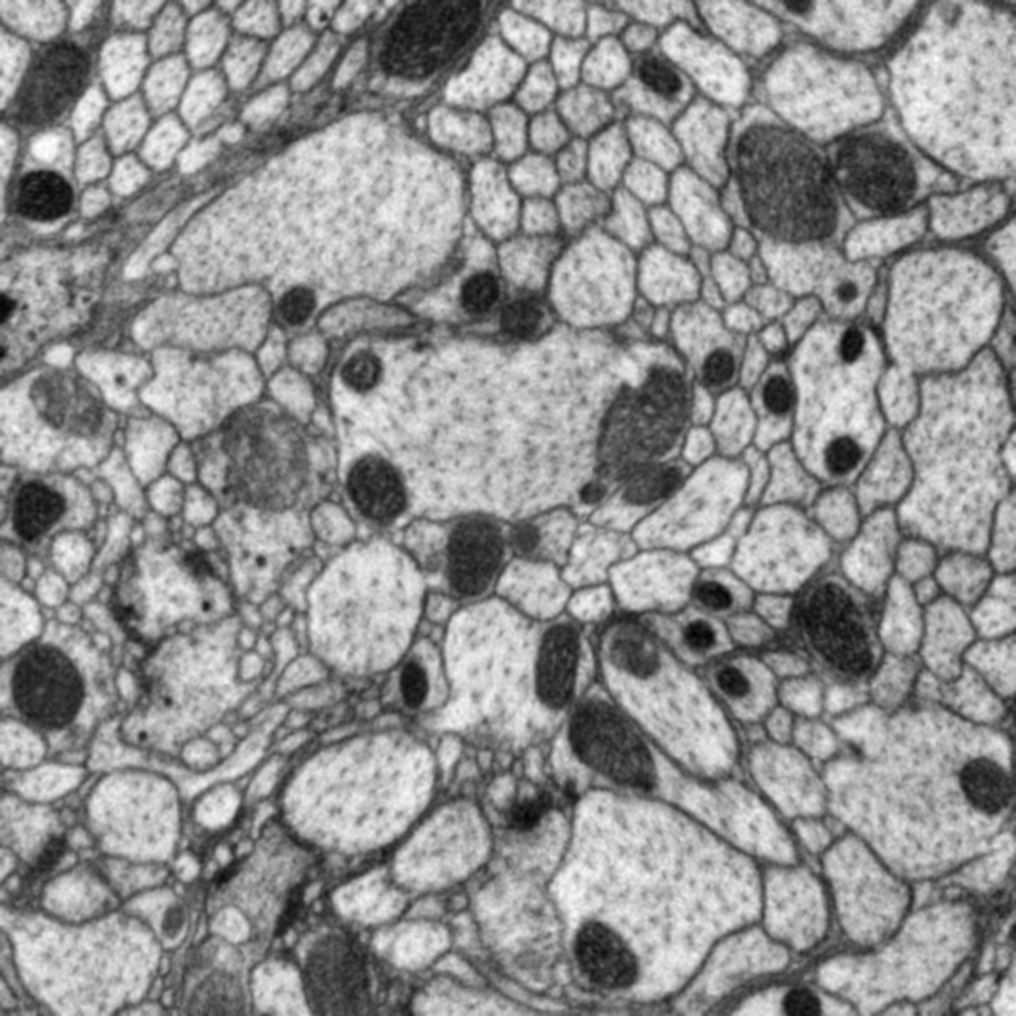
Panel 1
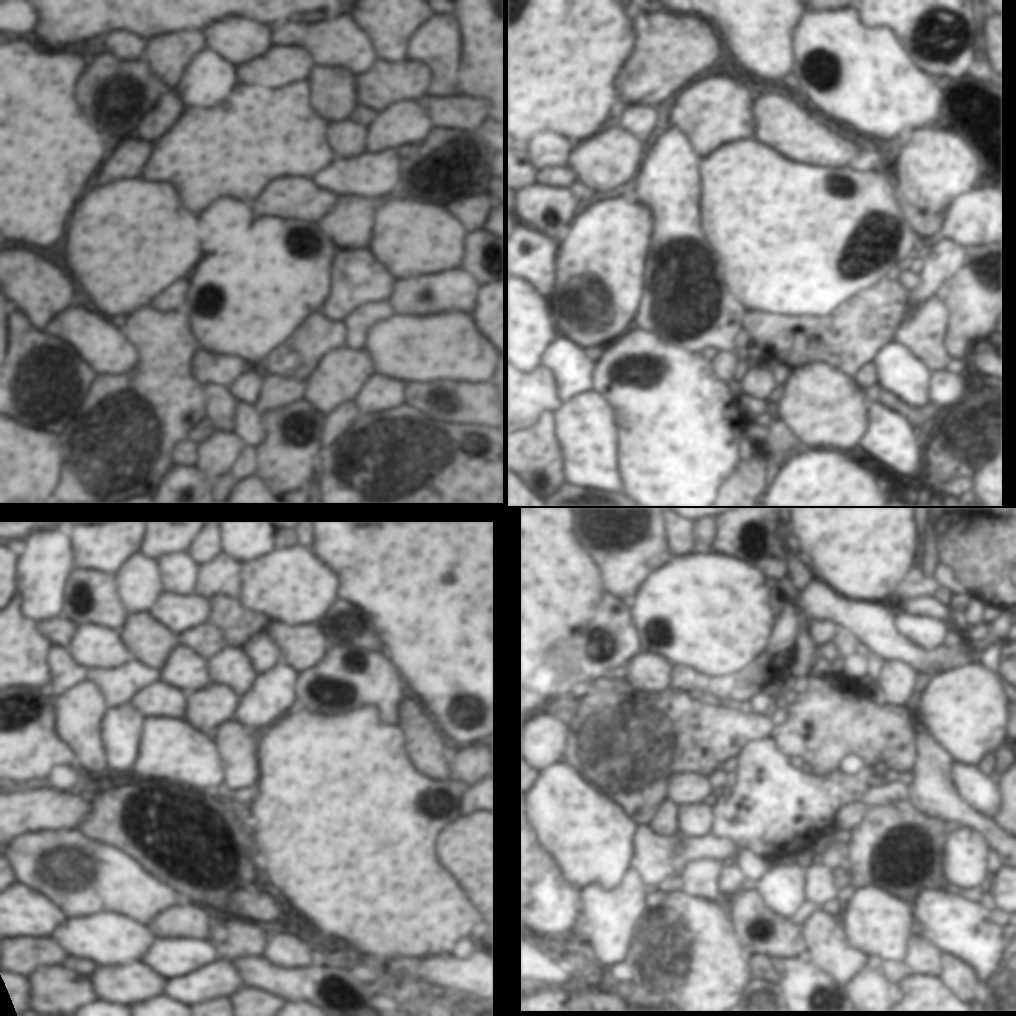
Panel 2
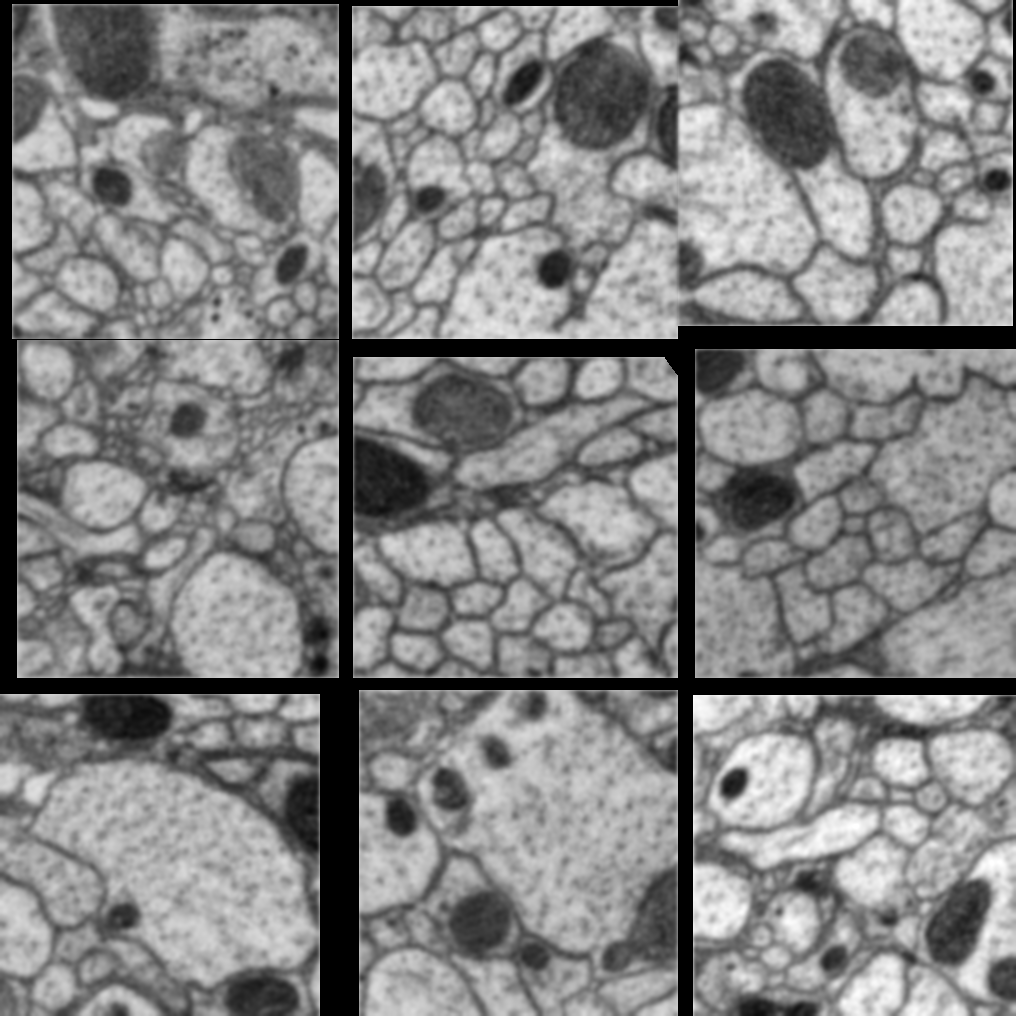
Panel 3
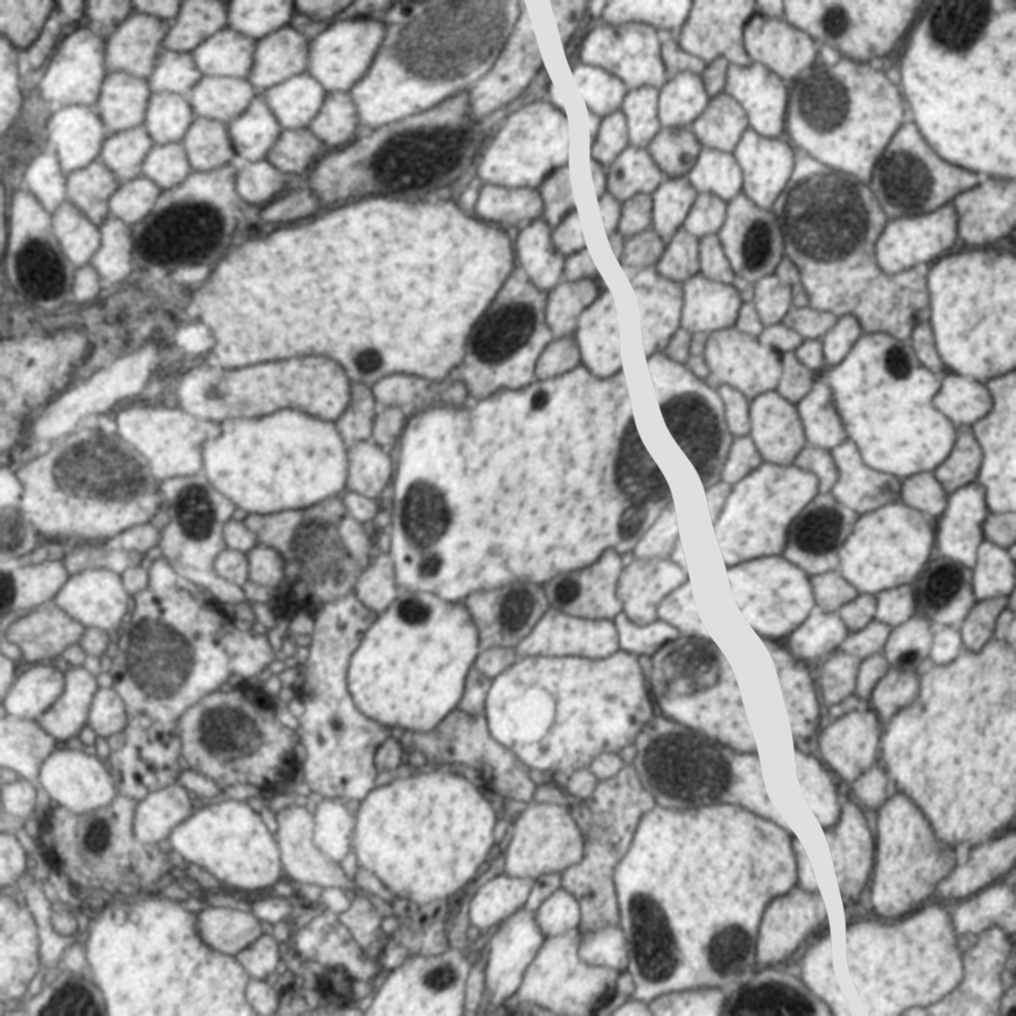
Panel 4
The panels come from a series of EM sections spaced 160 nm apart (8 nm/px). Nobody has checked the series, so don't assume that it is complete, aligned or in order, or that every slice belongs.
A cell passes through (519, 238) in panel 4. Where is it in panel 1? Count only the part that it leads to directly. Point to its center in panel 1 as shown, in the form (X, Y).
(495, 208)

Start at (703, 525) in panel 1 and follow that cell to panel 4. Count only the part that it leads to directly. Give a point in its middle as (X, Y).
(751, 527)

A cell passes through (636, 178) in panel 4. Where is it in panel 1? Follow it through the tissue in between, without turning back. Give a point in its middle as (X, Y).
(545, 134)

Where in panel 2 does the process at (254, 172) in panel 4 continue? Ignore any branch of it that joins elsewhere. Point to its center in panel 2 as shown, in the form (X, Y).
(287, 951)

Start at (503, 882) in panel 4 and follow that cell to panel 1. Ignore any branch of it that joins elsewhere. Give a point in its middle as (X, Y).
(366, 898)

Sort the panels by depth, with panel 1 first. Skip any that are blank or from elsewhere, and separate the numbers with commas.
1, 2, 3, 4

